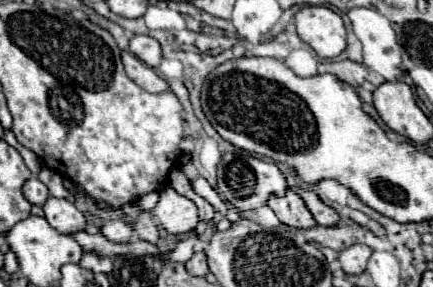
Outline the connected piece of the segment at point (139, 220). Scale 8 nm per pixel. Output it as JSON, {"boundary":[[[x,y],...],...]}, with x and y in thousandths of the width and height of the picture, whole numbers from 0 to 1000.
{"boundary":[[[326,735],[307,763],[307,791],[316,798],[316,819],[330,840],[363,840],[367,833],[367,798],[363,798],[363,777],[358,777],[349,735]]]}

